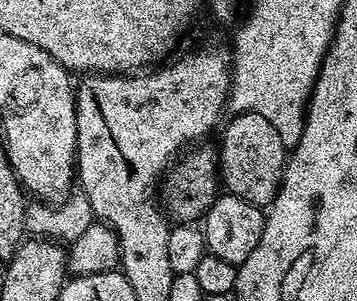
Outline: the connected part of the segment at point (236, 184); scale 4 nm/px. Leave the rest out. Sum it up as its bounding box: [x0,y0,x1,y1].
[220,111,287,208]

